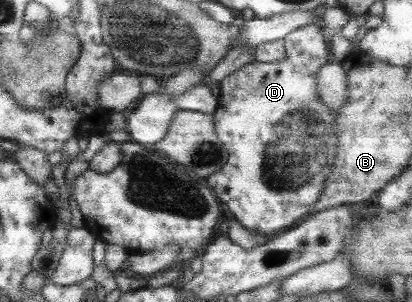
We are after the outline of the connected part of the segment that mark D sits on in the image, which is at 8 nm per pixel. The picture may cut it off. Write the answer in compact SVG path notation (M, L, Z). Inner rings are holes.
M317 21L302 25L297 29L293 29L283 38L285 58L279 62L258 62L251 60L239 69L236 69L231 75L224 77L218 82L219 94L217 98L217 107L212 113L213 131L226 149L227 157L225 163L220 169L211 173L205 178L209 186L212 186L213 193L216 193L217 199L225 205L227 214L233 218L241 227L244 227L251 234L274 235L291 228L301 219L307 216L309 206L316 200L320 194L323 180L327 177L330 165L333 163L334 153L336 150L337 138L333 133L333 112L327 107L321 98L317 96L317 85L315 85L314 75L321 65L325 65L329 57L329 46L326 39L322 36L321 28Z

